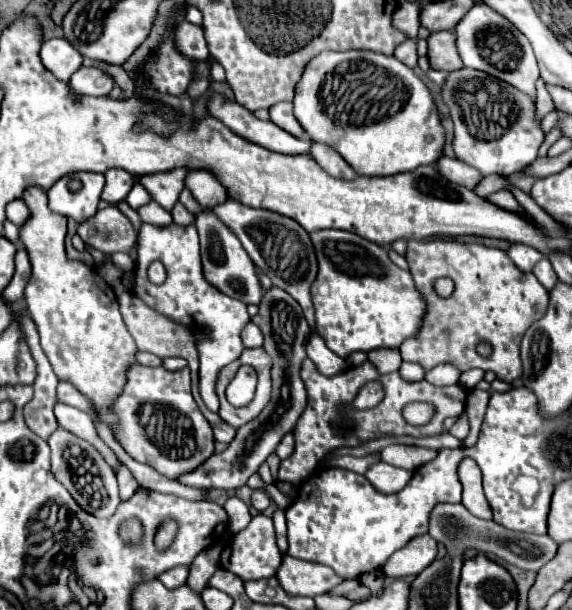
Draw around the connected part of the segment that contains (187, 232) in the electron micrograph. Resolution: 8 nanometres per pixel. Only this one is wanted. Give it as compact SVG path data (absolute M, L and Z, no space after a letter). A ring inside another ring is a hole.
M142 224L138 240L140 240L140 248L138 248L138 262L134 270L132 294L144 300L154 310L158 310L160 314L172 318L174 322L188 326L194 332L198 352L200 352L200 394L202 394L204 404L212 412L218 412L220 408L220 402L216 396L218 372L230 362L238 360L244 350L240 332L250 322L246 304L222 294L218 288L206 282L202 274L202 264L200 264L200 246L198 246L196 226L170 224L170 226L158 228L158 226ZM154 260L160 260L166 268L166 280L160 286L152 284L146 274L148 266Z

